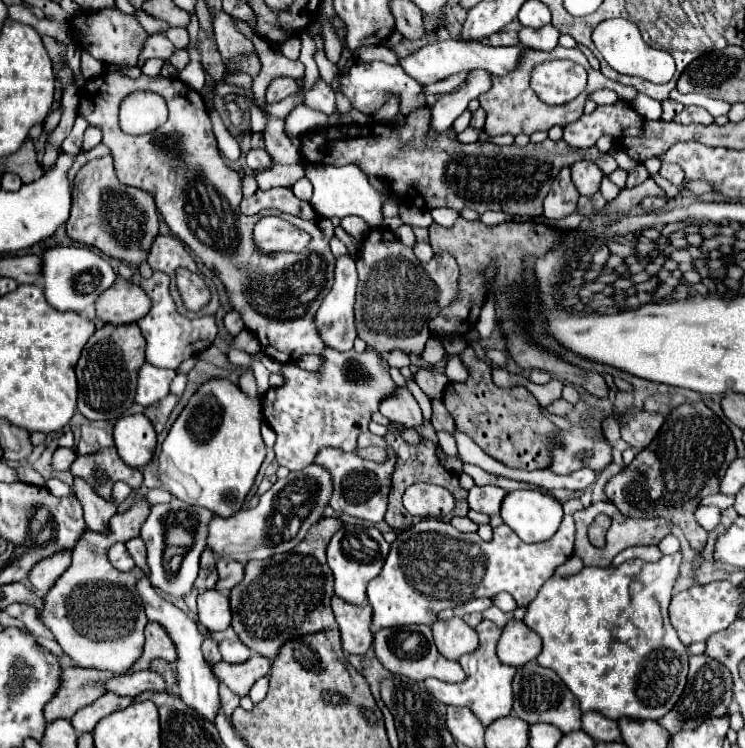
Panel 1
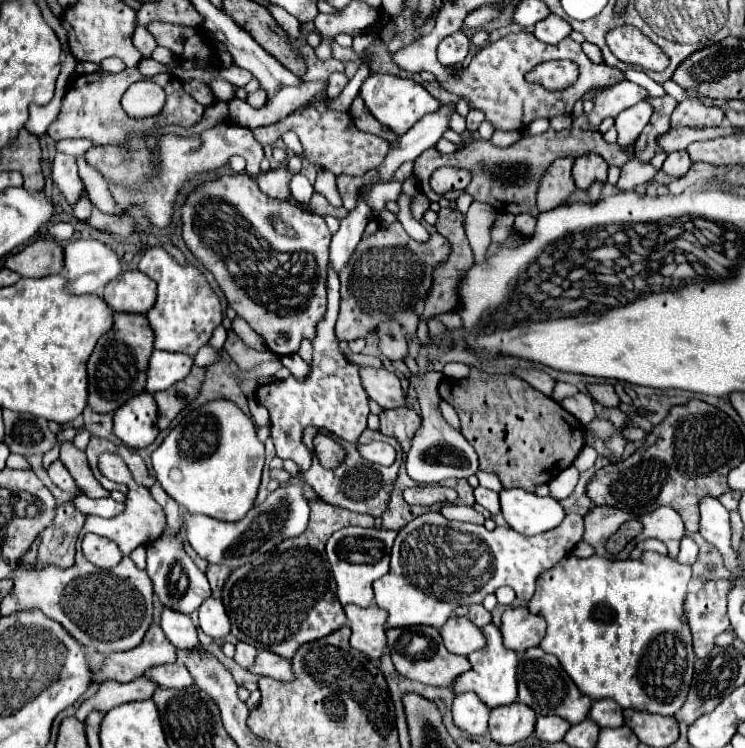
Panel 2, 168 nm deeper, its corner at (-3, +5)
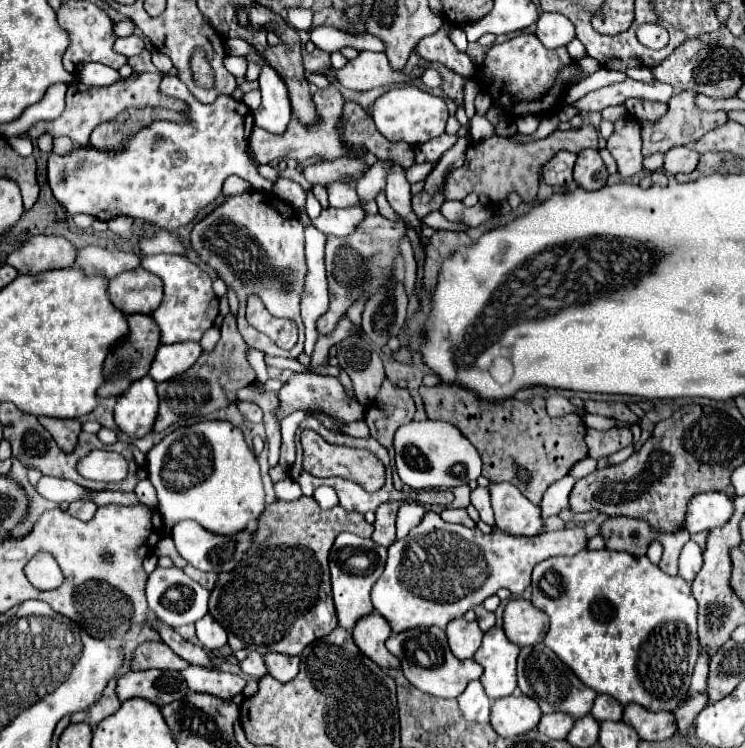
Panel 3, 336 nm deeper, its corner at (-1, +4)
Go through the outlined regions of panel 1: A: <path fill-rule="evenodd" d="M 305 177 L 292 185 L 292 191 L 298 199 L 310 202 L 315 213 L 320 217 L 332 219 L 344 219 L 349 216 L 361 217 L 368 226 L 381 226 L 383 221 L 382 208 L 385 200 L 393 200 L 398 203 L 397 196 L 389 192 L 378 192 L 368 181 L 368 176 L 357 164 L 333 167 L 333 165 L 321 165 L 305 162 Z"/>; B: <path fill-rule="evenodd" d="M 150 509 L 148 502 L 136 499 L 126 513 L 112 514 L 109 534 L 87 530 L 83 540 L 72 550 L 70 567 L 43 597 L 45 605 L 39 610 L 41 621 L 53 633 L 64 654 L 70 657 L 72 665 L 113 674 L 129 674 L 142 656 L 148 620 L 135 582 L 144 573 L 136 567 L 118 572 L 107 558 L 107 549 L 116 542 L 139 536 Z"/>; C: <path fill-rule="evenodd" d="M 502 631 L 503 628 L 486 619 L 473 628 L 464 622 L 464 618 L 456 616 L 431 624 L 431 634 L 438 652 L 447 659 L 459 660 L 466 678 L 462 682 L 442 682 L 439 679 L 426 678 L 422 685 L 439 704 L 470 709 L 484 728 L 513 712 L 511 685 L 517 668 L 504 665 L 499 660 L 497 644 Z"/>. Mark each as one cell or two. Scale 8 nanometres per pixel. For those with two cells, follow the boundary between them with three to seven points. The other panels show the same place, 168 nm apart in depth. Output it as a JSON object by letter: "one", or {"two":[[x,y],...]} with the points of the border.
{"A":{"two":[[306,176],[311,186],[310,201]]},"B":"one","C":{"two":[[475,628],[474,630],[478,637],[477,647],[462,654],[459,659]]}}

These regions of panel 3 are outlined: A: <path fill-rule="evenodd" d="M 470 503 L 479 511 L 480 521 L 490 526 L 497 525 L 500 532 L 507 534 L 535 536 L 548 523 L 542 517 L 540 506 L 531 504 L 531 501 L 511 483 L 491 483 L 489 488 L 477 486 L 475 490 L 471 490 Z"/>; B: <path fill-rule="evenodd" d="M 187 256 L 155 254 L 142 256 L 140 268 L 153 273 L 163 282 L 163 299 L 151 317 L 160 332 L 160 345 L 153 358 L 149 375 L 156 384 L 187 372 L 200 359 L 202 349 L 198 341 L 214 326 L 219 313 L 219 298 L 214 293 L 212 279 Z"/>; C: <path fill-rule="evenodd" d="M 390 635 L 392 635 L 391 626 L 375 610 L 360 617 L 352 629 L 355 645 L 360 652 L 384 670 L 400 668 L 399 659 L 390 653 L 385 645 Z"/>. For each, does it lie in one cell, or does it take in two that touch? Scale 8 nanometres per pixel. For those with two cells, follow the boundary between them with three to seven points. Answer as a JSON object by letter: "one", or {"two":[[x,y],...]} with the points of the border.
{"A":{"two":[[489,488],[491,506],[494,524]]},"B":{"two":[[197,342],[184,340],[171,344],[160,344]]},"C":"one"}

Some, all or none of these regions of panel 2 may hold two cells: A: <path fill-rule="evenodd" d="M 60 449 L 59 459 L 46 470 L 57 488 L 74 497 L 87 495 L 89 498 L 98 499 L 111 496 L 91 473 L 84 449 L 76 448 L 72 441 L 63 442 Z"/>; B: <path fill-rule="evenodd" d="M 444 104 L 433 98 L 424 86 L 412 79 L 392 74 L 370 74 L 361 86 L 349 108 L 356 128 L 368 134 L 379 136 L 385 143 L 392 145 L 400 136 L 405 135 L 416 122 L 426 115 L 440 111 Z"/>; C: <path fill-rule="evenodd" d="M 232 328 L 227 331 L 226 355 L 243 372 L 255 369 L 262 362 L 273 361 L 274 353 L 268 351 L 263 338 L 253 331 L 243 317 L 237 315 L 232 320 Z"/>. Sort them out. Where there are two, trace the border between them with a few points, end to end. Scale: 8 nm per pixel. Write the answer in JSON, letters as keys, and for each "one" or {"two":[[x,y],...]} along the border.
{"A":{"two":[[60,459],[78,488],[84,494]]},"B":{"two":[[358,96],[370,113],[398,137]]},"C":{"two":[[231,329],[254,349],[267,351]]}}

